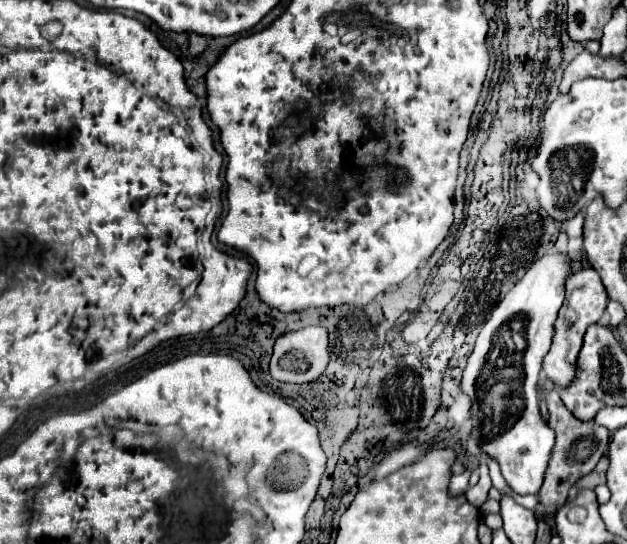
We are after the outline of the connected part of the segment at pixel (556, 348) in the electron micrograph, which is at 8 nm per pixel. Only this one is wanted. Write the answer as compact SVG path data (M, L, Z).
M592 268L572 270L568 274L568 278L566 278L566 300L564 300L560 314L558 314L558 320L556 320L556 332L554 332L552 348L550 348L548 356L544 358L544 372L556 386L564 388L572 380L576 356L578 356L580 346L582 346L582 336L584 336L588 326L596 324L602 318L606 302L608 302L608 296L604 296L604 286L600 284L600 278Z

